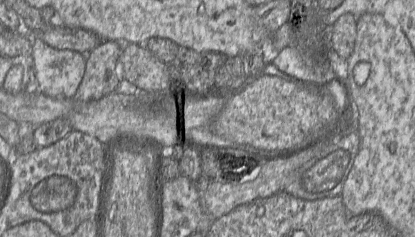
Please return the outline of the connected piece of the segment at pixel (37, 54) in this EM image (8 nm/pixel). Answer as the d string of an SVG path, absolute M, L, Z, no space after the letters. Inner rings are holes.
M32 38L37 90L49 97L73 99L85 73L86 55L60 50Z

